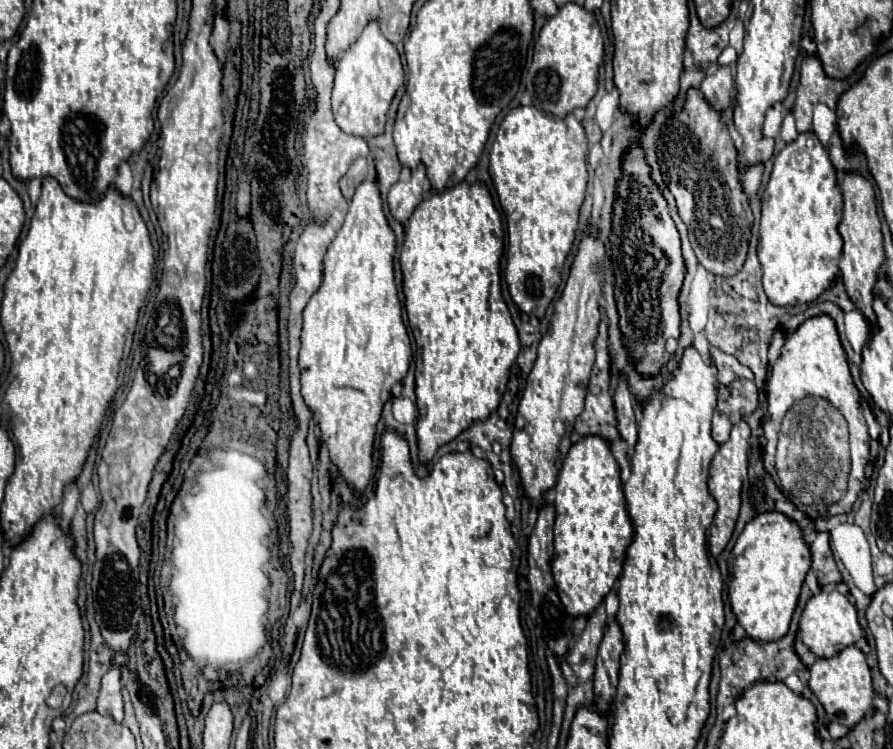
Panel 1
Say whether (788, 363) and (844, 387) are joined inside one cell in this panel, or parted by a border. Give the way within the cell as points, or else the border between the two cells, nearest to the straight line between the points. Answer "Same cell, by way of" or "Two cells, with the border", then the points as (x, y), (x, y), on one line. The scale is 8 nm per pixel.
Same cell, by way of (821, 384), (841, 392)

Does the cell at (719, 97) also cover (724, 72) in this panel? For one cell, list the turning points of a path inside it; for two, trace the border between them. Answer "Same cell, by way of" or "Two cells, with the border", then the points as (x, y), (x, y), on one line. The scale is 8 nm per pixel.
Same cell, by way of (722, 91)

